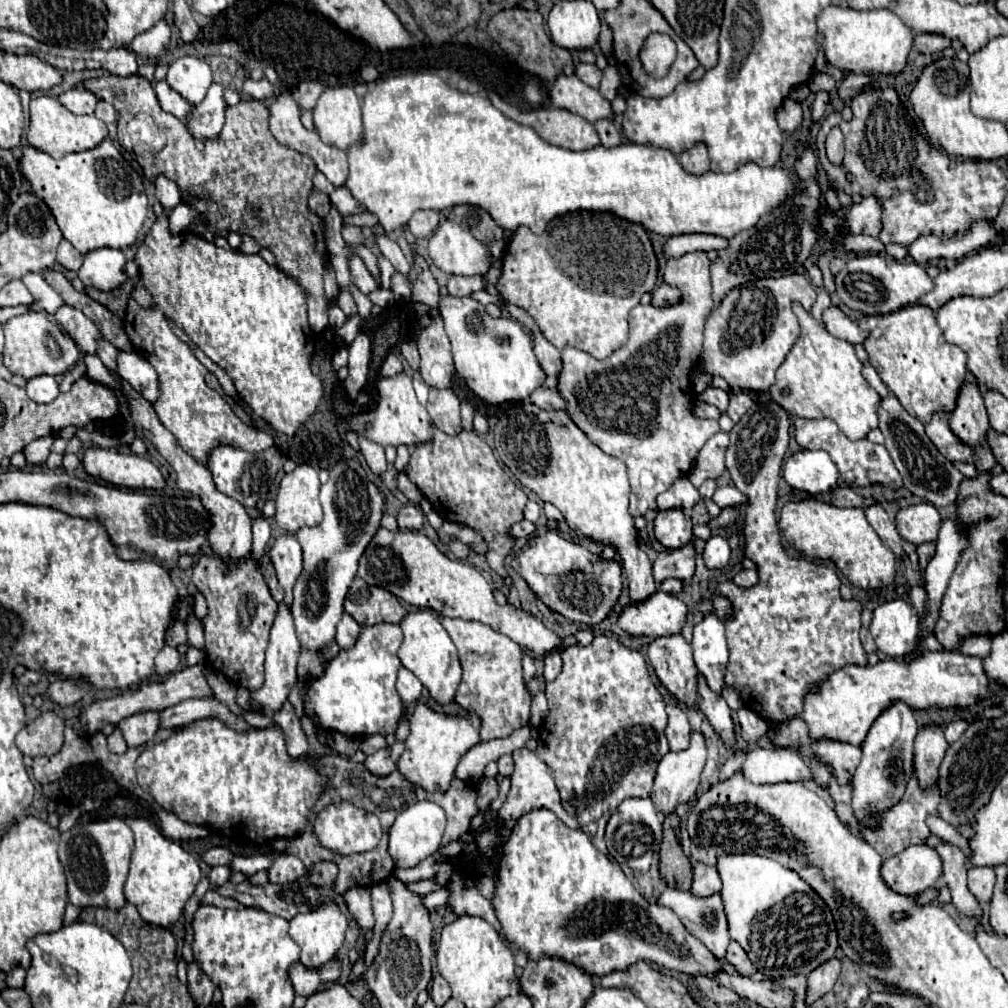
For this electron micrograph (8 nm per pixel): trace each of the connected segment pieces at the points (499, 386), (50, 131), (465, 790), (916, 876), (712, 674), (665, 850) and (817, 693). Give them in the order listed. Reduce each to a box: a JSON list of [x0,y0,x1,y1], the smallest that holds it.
[[438,296,544,404],[28,96,108,158],[438,778,478,846],[882,844,942,896],[692,612,728,692],[660,814,692,890],[800,650,990,746]]

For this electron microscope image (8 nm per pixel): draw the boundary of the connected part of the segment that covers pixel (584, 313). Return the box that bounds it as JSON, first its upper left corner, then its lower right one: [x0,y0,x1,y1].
[496,212,656,358]

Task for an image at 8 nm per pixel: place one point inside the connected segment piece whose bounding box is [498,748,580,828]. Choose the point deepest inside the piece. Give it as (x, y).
(533, 786)

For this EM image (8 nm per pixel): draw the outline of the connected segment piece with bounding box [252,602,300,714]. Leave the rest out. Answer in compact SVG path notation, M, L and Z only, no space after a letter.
M280 602L272 630L270 630L270 644L266 650L266 682L260 690L252 692L252 706L260 706L264 710L264 714L274 714L276 710L282 708L282 704L288 698L290 688L296 684L298 656L300 656L300 644L298 644L298 638L294 632L294 620L290 614L290 606Z

